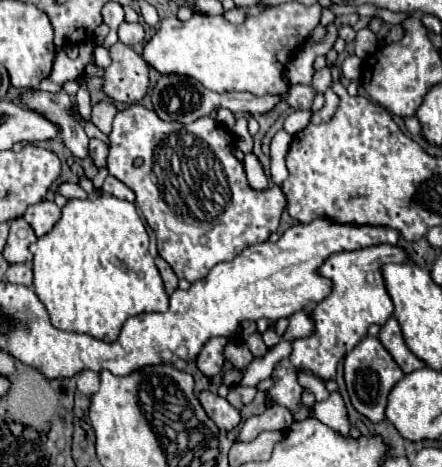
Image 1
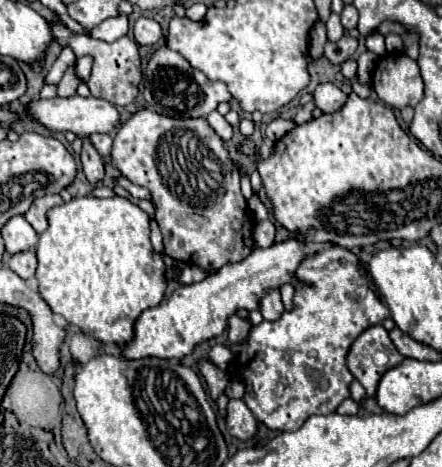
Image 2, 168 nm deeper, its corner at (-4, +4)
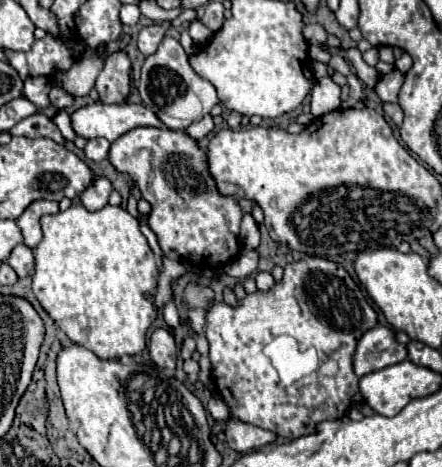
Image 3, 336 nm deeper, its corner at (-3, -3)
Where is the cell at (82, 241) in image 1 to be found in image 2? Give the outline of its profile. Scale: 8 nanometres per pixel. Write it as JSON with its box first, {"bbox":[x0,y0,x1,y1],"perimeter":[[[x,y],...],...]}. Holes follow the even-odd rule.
{"bbox":[36,198,166,344],"perimeter":[[[72,198],[62,206],[48,210],[48,228],[40,234],[36,256],[40,296],[54,314],[60,314],[68,324],[78,326],[84,334],[104,344],[126,344],[134,338],[134,322],[138,316],[162,302],[166,290],[164,260],[156,256],[150,244],[148,214],[126,198]]]}

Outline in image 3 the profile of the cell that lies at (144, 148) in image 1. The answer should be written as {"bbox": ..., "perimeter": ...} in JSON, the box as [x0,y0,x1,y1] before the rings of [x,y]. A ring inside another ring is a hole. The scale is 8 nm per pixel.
{"bbox":[109,127,243,269],"perimeter":[[[135,127],[109,149],[113,167],[127,175],[151,203],[149,227],[169,259],[185,261],[197,269],[225,265],[239,255],[239,225],[243,211],[235,197],[221,195],[209,173],[207,153],[185,131],[167,127]]]}

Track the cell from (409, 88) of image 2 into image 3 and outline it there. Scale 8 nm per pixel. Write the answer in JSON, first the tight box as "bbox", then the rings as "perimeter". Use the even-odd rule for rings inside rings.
{"bbox":[375,69,405,103],"perimeter":[[[393,69],[391,73],[387,75],[381,75],[377,85],[375,85],[375,93],[379,95],[379,99],[383,103],[397,103],[397,95],[401,91],[401,85],[403,85],[403,79],[405,75],[397,69]]]}

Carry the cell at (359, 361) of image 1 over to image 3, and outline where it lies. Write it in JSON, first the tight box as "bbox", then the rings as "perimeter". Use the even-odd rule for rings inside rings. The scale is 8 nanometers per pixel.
{"bbox":[353,327,407,377],"perimeter":[[[387,327],[369,329],[357,343],[357,351],[353,357],[353,369],[357,377],[379,371],[387,365],[395,365],[407,359],[405,345],[397,343],[395,333]]]}

